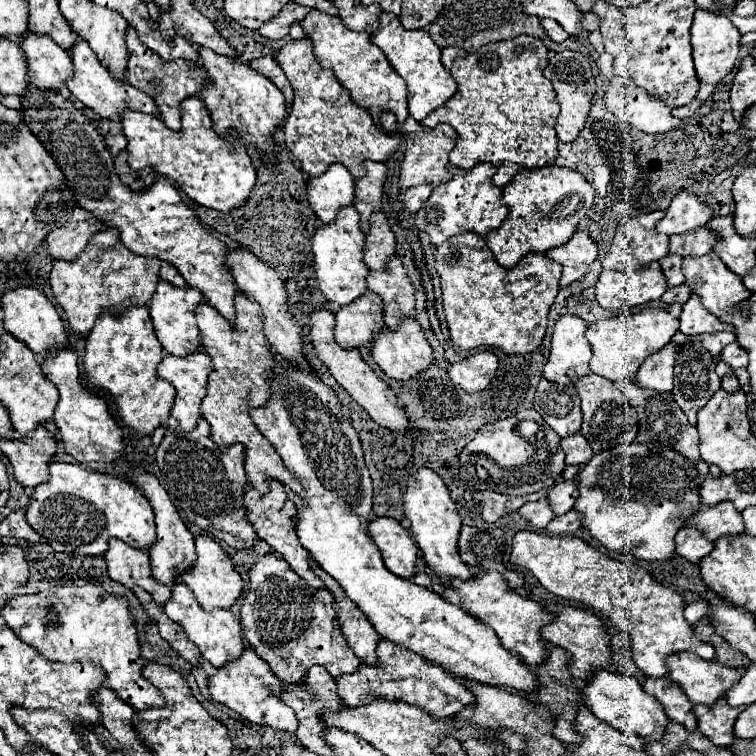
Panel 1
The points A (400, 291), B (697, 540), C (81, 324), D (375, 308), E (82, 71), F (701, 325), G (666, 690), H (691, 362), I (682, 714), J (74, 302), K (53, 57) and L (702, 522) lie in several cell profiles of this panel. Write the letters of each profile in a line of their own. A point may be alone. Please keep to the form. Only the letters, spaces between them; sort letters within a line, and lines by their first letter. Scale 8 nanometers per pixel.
A
B
C J
D
E
F
G I
H
K
L

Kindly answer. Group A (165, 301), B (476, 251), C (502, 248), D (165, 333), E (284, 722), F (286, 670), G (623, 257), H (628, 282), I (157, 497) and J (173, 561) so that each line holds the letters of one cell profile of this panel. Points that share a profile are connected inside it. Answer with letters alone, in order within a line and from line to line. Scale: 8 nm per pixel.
A D
B
C
E
F
G
H
I J

